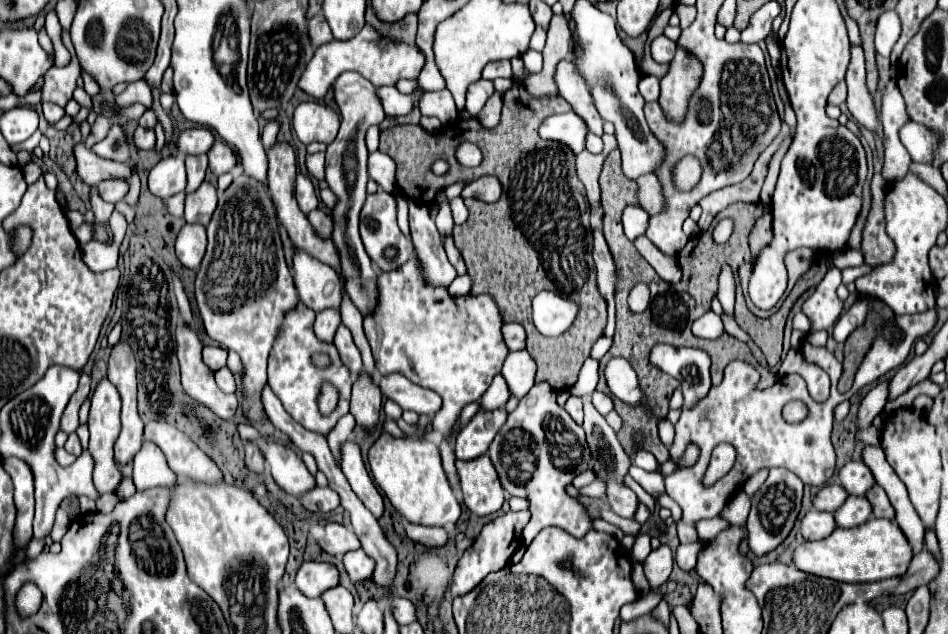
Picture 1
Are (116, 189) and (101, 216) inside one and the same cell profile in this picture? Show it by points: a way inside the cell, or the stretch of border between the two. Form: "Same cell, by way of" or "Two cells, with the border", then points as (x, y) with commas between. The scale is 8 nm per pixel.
Two cells, with the border (97, 186), (97, 195), (100, 195), (100, 198), (104, 200), (104, 202), (112, 203), (115, 205)

